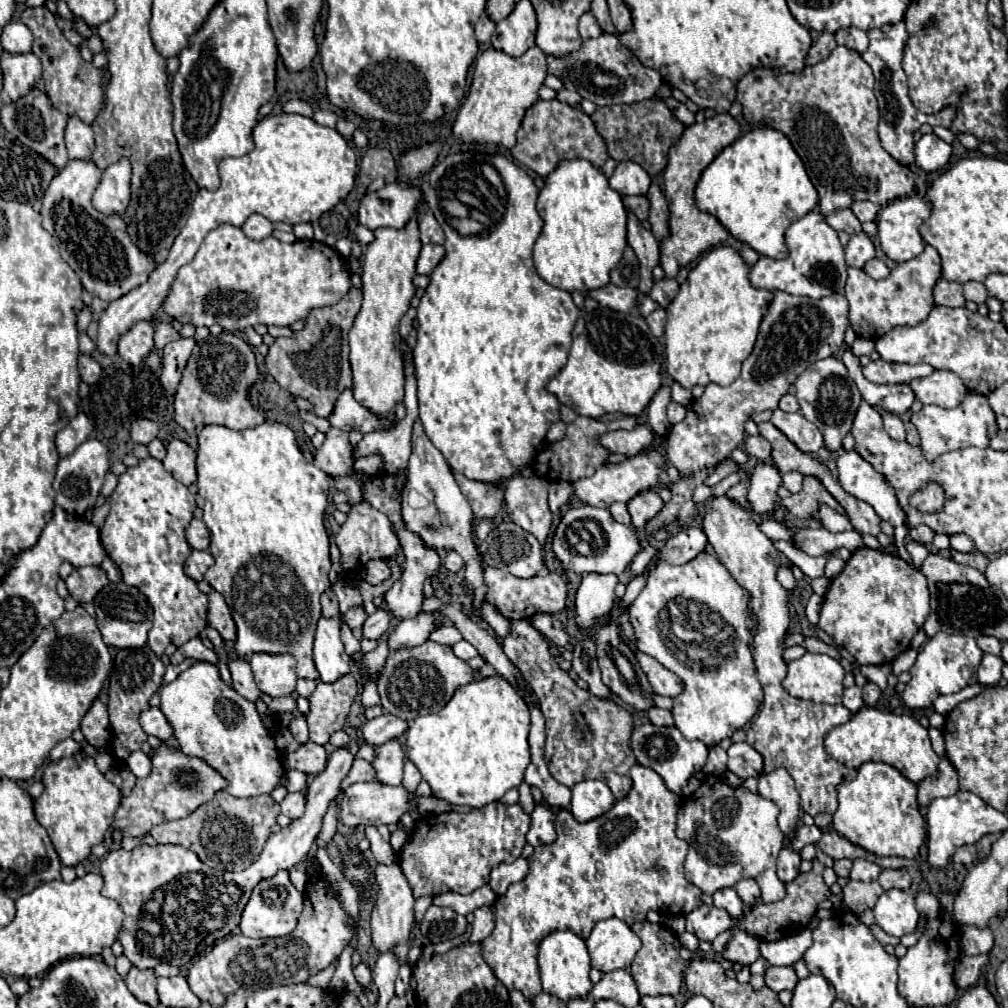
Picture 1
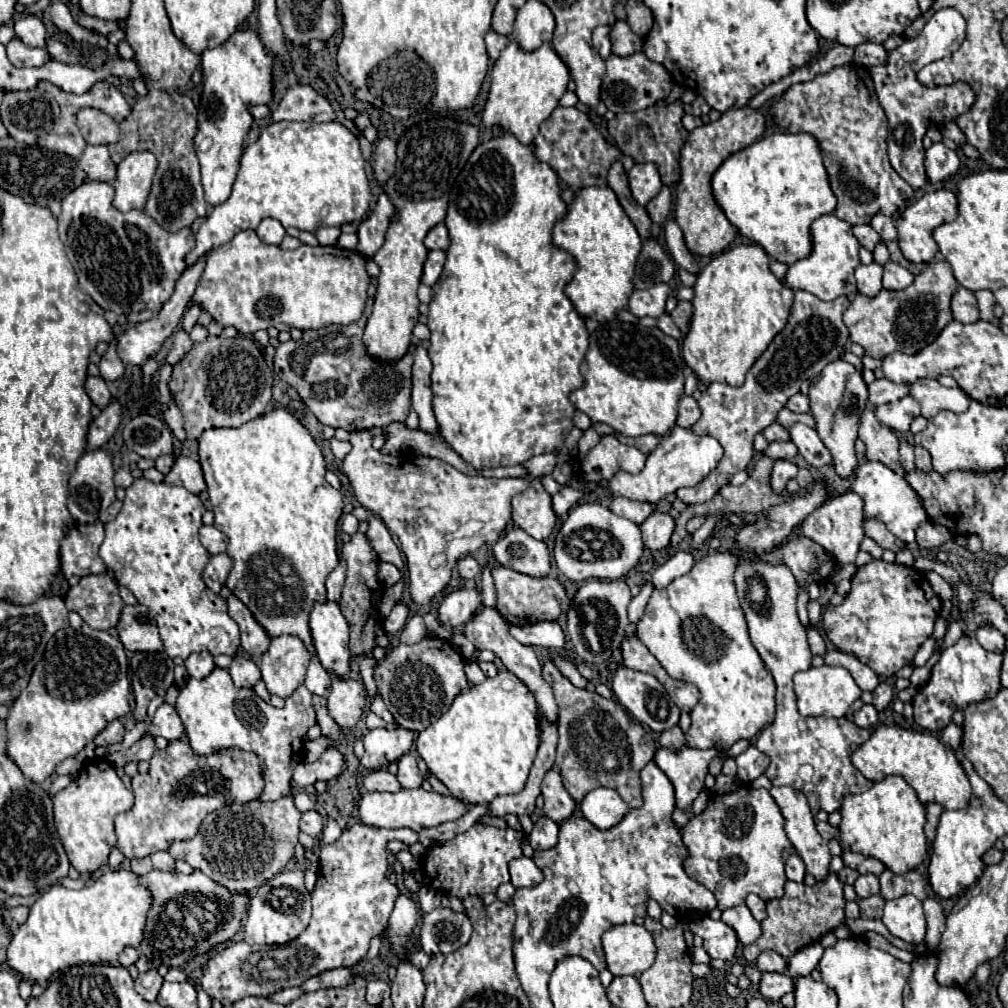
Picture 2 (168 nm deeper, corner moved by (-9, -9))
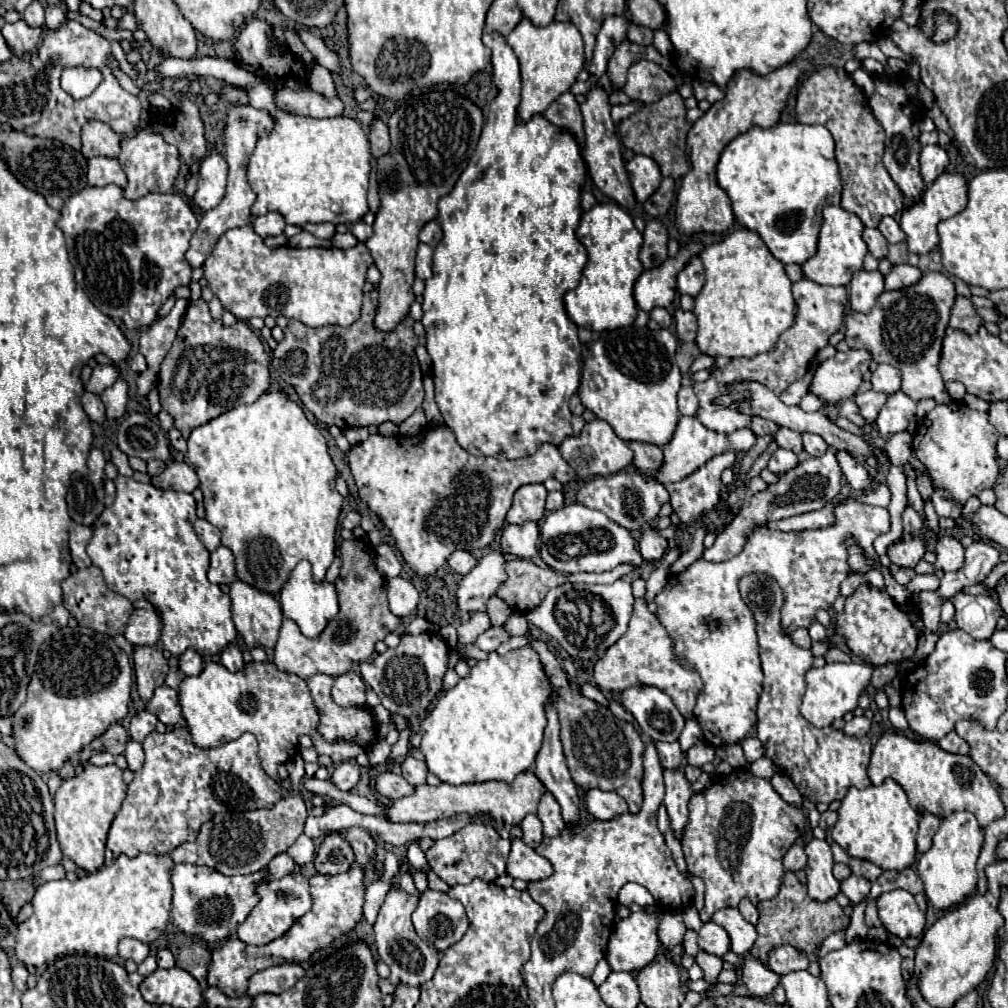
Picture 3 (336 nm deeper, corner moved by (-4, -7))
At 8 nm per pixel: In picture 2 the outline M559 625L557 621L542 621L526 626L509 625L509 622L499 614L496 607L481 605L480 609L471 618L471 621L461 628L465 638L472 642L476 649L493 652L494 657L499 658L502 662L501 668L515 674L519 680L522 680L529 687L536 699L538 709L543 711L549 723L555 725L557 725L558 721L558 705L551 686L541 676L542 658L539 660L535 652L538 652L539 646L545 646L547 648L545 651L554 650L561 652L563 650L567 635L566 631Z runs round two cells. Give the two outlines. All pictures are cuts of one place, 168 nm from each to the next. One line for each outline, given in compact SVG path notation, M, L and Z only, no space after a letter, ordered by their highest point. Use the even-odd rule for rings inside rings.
M481 605L480 609L471 618L471 621L463 625L461 631L465 635L465 638L474 644L476 649L490 650L490 652L493 652L494 657L499 658L502 662L501 668L509 670L519 680L522 680L529 687L531 693L533 693L536 704L538 704L538 709L543 711L549 723L557 725L558 705L551 686L541 676L542 658L540 660L537 658L537 654L535 654L535 652L538 652L537 648L531 645L520 644L519 641L515 640L513 635L510 635L509 622L499 614L496 607Z
M542 621L526 626L510 625L510 635L520 644L531 645L537 649L540 649L539 646L545 646L545 651L561 652L567 635L559 625L557 621Z

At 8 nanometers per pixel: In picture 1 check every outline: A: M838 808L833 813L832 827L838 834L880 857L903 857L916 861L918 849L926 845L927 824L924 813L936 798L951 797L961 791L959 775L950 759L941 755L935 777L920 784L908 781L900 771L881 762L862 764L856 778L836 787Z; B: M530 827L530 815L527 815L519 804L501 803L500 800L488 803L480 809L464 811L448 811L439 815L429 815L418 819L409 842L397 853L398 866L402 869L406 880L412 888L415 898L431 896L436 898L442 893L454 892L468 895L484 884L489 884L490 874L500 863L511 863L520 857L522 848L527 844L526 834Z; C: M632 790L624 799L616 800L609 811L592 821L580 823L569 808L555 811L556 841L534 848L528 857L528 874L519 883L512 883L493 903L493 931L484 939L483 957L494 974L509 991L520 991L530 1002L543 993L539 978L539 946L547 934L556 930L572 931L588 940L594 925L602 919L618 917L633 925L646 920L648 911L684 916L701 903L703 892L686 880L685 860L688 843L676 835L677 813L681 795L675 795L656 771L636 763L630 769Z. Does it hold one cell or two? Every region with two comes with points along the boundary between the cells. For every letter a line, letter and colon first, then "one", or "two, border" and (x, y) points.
A: two, border (917, 784), (916, 804), (923, 813)
B: one
C: one

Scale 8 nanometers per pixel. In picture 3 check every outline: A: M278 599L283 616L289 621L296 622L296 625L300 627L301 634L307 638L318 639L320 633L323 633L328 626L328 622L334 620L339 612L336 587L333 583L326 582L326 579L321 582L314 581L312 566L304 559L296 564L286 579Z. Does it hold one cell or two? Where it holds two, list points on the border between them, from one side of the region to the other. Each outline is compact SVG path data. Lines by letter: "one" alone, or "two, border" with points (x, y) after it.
A: one

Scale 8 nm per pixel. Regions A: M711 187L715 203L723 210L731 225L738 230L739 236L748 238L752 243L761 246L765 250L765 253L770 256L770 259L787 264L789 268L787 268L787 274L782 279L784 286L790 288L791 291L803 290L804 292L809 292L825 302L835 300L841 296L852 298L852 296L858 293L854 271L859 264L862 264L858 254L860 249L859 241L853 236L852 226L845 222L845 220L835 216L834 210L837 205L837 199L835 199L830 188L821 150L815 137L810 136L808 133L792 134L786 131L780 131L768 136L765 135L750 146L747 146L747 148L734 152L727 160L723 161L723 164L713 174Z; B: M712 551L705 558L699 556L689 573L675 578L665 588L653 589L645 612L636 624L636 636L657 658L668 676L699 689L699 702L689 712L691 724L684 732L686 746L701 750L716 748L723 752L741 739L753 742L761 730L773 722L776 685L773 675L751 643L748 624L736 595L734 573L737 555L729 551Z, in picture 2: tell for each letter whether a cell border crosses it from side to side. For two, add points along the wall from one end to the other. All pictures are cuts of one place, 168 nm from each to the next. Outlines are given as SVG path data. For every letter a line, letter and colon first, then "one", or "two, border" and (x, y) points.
A: two, border (833, 213), (819, 215), (810, 224), (810, 252), (805, 257), (797, 259), (788, 266)
B: one

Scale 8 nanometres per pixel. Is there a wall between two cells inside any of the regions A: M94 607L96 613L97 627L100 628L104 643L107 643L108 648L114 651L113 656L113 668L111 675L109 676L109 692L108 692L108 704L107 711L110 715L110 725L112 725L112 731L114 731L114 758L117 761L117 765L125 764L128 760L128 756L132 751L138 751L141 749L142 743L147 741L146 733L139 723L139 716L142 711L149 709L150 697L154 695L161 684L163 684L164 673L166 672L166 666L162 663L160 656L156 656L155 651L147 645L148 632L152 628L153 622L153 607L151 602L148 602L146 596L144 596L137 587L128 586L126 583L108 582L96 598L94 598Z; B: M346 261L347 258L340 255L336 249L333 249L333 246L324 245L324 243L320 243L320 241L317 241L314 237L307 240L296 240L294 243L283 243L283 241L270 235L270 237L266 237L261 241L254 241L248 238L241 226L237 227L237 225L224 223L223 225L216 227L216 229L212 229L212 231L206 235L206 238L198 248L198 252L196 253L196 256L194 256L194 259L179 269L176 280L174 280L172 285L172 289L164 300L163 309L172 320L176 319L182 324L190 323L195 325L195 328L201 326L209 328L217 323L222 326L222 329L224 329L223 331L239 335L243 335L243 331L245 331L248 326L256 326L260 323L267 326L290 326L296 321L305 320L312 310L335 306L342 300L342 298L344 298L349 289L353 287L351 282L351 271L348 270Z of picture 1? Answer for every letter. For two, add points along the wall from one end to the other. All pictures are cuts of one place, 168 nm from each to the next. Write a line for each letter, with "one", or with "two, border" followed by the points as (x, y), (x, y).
A: two, border (146, 644), (131, 647), (116, 650)
B: one

